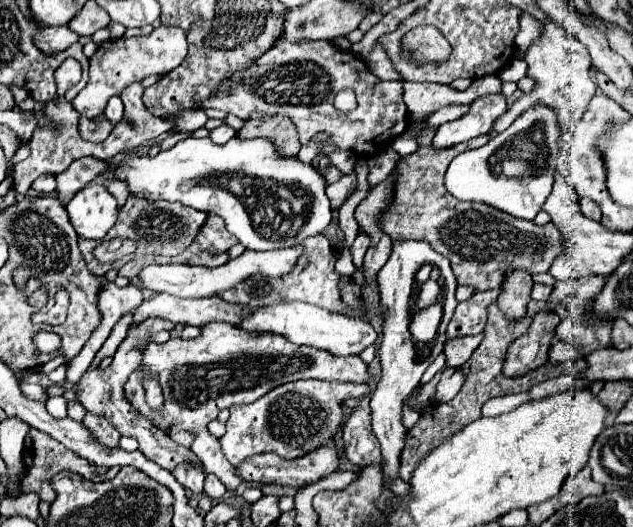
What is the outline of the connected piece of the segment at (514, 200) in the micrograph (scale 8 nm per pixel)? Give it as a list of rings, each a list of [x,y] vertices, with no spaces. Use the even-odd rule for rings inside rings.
[[[534,104],[534,108],[528,108],[526,112],[522,112],[522,116],[518,116],[518,120],[514,120],[514,122],[512,122],[512,124],[510,124],[510,126],[508,126],[508,128],[506,128],[506,130],[502,132],[502,134],[498,134],[498,136],[494,136],[494,138],[492,138],[492,140],[490,140],[490,142],[488,142],[486,146],[480,146],[478,150],[466,150],[464,154],[460,154],[460,156],[456,156],[456,158],[454,158],[452,162],[450,162],[450,166],[448,166],[448,172],[446,172],[446,190],[448,190],[448,192],[450,192],[452,196],[454,196],[454,198],[458,198],[458,200],[466,200],[466,202],[482,202],[482,204],[490,204],[492,208],[498,208],[498,210],[502,210],[502,212],[506,212],[506,214],[510,214],[510,216],[516,216],[516,218],[524,218],[524,220],[534,220],[534,216],[536,216],[536,214],[538,214],[538,212],[542,210],[542,204],[546,202],[546,198],[548,198],[548,196],[550,196],[550,192],[552,192],[552,186],[554,186],[554,174],[556,174],[556,172],[566,172],[566,156],[562,154],[562,146],[558,144],[558,142],[560,142],[560,138],[562,138],[562,130],[558,128],[558,122],[556,122],[556,124],[550,124],[550,122],[546,122],[546,120],[550,120],[550,118],[554,118],[554,116],[550,116],[550,114],[546,114],[546,112],[552,112],[552,108],[546,108],[544,104]],[[536,124],[542,124],[542,128],[544,128],[544,134],[546,134],[546,148],[548,148],[548,160],[546,160],[546,170],[544,170],[542,174],[538,174],[538,176],[524,176],[524,182],[526,182],[526,184],[532,184],[532,186],[530,186],[530,188],[526,186],[526,190],[519,190],[518,187],[516,187],[516,185],[519,184],[518,179],[507,177],[504,174],[502,174],[500,170],[496,170],[496,164],[498,164],[498,154],[504,154],[504,152],[508,152],[508,150],[510,150],[510,146],[504,146],[504,144],[506,144],[506,142],[510,142],[510,140],[512,140],[514,136],[518,136],[518,134],[524,134],[524,132],[530,132],[530,130],[532,130],[532,128],[534,128]]]

